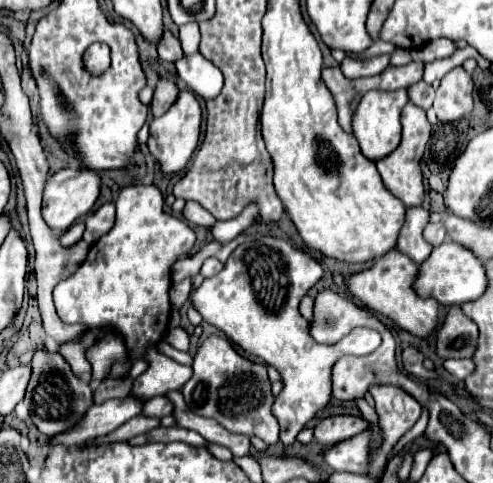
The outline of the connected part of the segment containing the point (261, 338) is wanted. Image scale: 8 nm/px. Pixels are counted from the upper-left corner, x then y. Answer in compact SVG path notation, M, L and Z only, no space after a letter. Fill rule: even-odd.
M263 237L253 243L239 245L231 257L227 259L221 273L217 273L211 279L205 279L201 287L197 287L191 295L191 303L197 307L197 311L203 315L203 319L217 329L221 329L235 345L239 345L249 355L261 357L265 363L275 367L281 375L283 391L273 401L273 415L277 417L281 425L281 443L291 445L297 437L297 433L321 411L333 401L333 389L331 389L331 369L337 363L341 355L369 355L381 345L381 335L373 329L353 329L345 339L341 339L337 345L319 345L309 335L309 323L299 313L299 301L311 289L323 275L321 265L309 257L307 253L295 249L291 243L277 239L277 237Z

